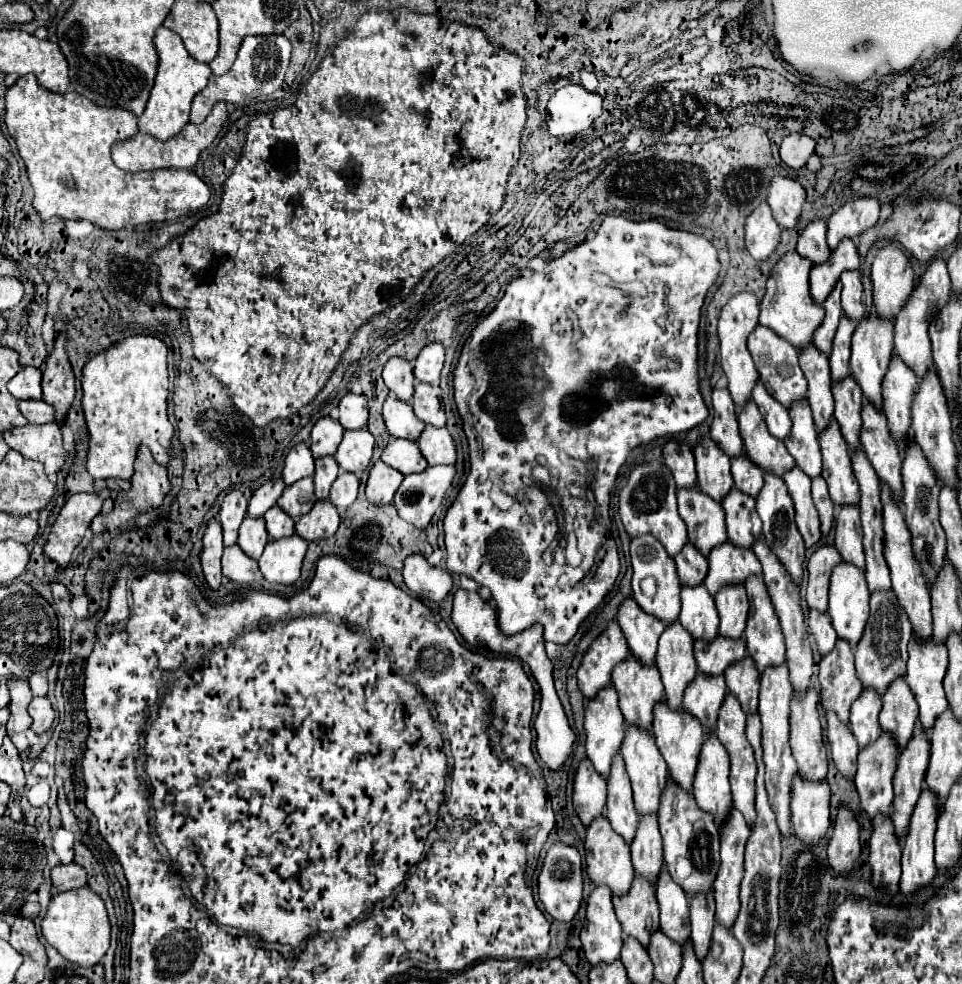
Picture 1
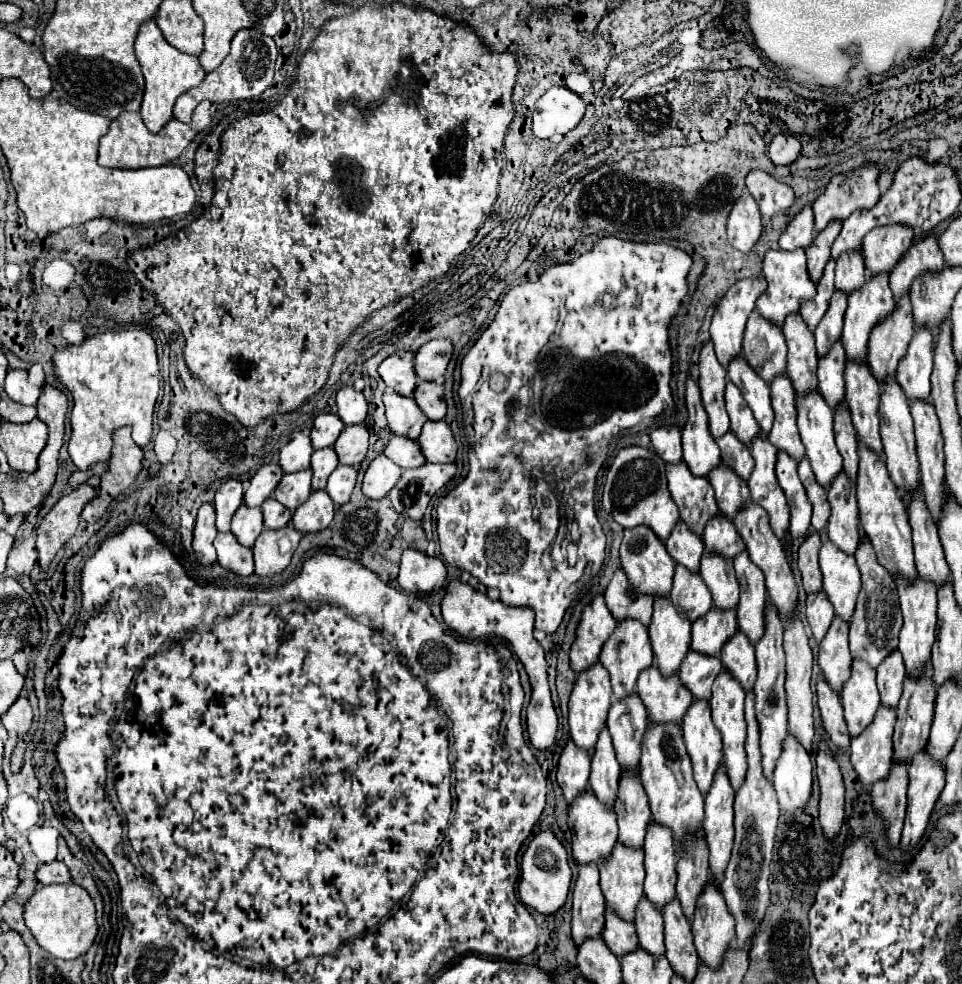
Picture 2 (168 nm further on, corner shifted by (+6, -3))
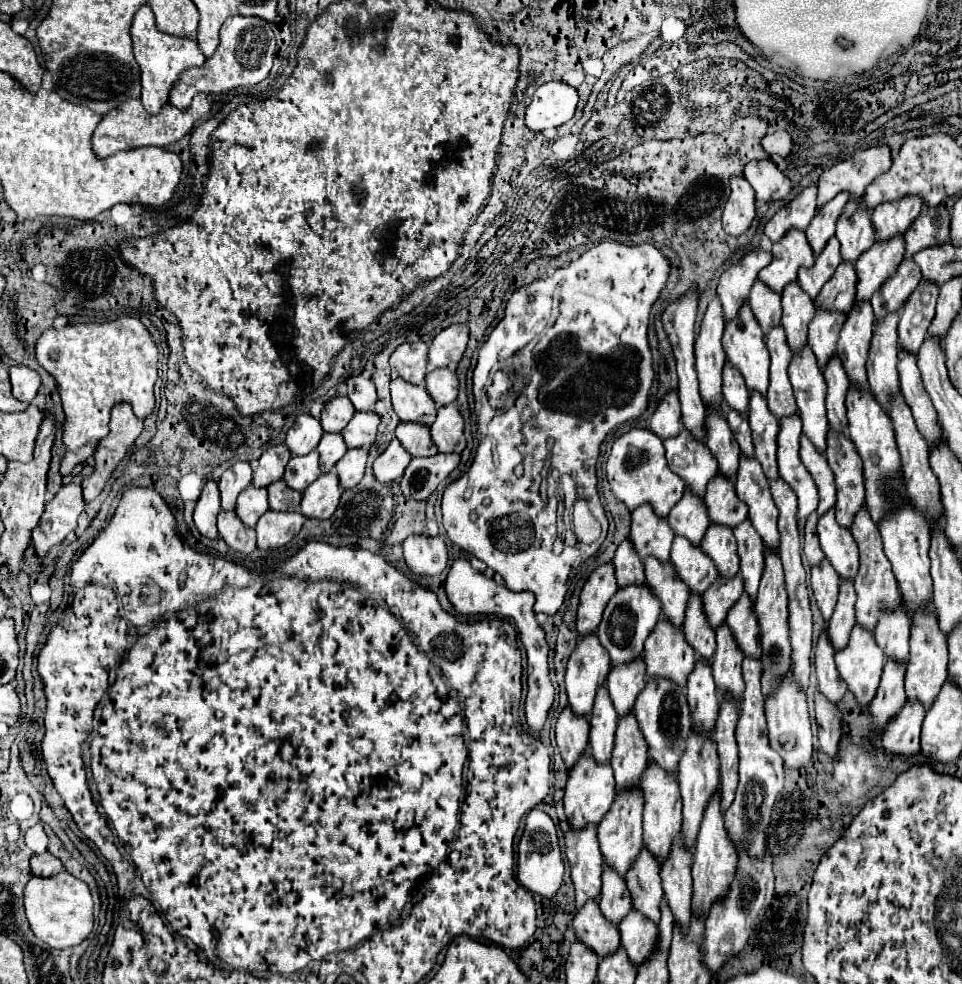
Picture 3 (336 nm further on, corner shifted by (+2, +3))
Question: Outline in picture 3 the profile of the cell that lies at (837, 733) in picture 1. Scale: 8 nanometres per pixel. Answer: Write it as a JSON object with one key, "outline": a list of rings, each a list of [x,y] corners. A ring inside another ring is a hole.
{"outline":[[[821,634],[817,648],[815,648],[815,668],[817,668],[819,692],[825,698],[829,698],[829,702],[841,702],[847,692],[847,686],[843,684],[843,680],[837,674],[833,656],[835,656],[835,650],[833,650],[827,634]]]}

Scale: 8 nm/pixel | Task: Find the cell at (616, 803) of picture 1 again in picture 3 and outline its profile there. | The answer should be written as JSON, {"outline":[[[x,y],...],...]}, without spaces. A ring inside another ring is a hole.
{"outline":[[[603,686],[595,698],[593,714],[591,714],[591,732],[589,732],[589,748],[591,756],[599,764],[609,764],[611,754],[615,748],[615,730],[617,730],[617,712],[613,708],[613,702],[607,694],[607,688]]]}

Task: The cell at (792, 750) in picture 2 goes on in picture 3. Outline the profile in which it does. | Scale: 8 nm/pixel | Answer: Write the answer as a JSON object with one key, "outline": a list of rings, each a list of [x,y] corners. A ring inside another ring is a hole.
{"outline":[[[791,672],[785,674],[785,680],[779,686],[779,690],[775,690],[775,694],[765,702],[765,712],[767,712],[767,726],[769,726],[769,744],[783,758],[785,768],[801,768],[803,764],[807,764],[813,756],[811,722],[809,722],[805,694],[793,682]]]}

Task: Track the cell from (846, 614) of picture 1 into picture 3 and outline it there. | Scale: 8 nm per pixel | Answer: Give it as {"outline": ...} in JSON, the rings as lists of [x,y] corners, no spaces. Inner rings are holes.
{"outline":[[[835,510],[819,518],[817,534],[825,558],[831,562],[841,580],[853,580],[859,572],[859,552],[851,532],[835,522]]]}

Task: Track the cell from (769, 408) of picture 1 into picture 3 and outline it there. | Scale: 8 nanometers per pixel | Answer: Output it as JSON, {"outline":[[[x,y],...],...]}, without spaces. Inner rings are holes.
{"outline":[[[745,304],[739,316],[725,326],[723,350],[727,360],[743,374],[749,390],[767,394],[769,386],[769,352],[761,326],[757,324],[751,308]]]}

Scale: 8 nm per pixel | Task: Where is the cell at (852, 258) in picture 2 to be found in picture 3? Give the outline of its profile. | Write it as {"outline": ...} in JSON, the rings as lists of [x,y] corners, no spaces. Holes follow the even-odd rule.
{"outline":[[[851,200],[837,220],[835,238],[841,242],[843,262],[855,262],[865,250],[875,244],[875,232],[869,214],[857,212],[857,202]]]}

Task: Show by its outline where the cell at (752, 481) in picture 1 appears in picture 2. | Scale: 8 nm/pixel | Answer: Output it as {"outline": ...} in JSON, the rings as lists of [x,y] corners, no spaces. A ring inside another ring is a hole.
{"outline":[[[731,430],[719,436],[715,442],[721,448],[723,462],[729,464],[743,480],[749,480],[751,470],[753,470],[753,456],[749,448],[743,442],[739,442],[739,438]]]}

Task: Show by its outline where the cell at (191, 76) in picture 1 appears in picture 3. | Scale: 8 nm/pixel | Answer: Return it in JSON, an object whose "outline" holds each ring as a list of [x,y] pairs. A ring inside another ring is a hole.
{"outline":[[[141,6],[139,12],[135,14],[133,24],[131,24],[131,38],[133,38],[133,54],[141,68],[141,86],[143,86],[141,102],[149,114],[159,114],[159,110],[165,104],[169,104],[169,92],[175,80],[179,78],[179,74],[183,74],[183,70],[203,66],[205,56],[199,50],[197,42],[159,32],[155,26],[153,10],[149,6]]]}

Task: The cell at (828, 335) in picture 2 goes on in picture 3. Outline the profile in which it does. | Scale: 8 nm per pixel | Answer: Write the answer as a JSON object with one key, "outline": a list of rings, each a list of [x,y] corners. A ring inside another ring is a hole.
{"outline":[[[841,262],[833,278],[823,286],[819,296],[815,298],[815,306],[819,310],[835,310],[849,314],[855,302],[855,284],[857,284],[855,266],[849,262]]]}

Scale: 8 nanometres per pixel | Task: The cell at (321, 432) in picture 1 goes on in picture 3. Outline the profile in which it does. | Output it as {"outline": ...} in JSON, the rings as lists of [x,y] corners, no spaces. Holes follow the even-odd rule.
{"outline":[[[337,396],[329,400],[321,410],[321,426],[327,434],[339,434],[349,424],[353,414],[355,414],[355,408],[349,402],[349,398]]]}

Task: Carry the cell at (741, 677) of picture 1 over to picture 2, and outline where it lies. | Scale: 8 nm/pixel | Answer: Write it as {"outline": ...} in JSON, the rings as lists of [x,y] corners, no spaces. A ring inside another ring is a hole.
{"outline":[[[741,630],[735,632],[735,636],[731,636],[731,640],[727,640],[727,644],[721,650],[721,662],[723,668],[729,670],[745,690],[751,690],[757,678],[757,666],[755,666],[755,652],[753,652],[753,644],[747,636],[743,636]]]}

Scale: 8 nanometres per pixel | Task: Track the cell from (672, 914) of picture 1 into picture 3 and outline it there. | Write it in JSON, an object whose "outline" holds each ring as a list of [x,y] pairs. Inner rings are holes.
{"outline":[[[649,762],[649,770],[645,770],[643,774],[643,796],[645,796],[645,810],[643,810],[645,848],[653,854],[653,858],[657,858],[663,864],[667,854],[671,854],[675,836],[681,830],[681,794],[677,778],[667,774],[659,766],[653,766],[653,762]]]}

